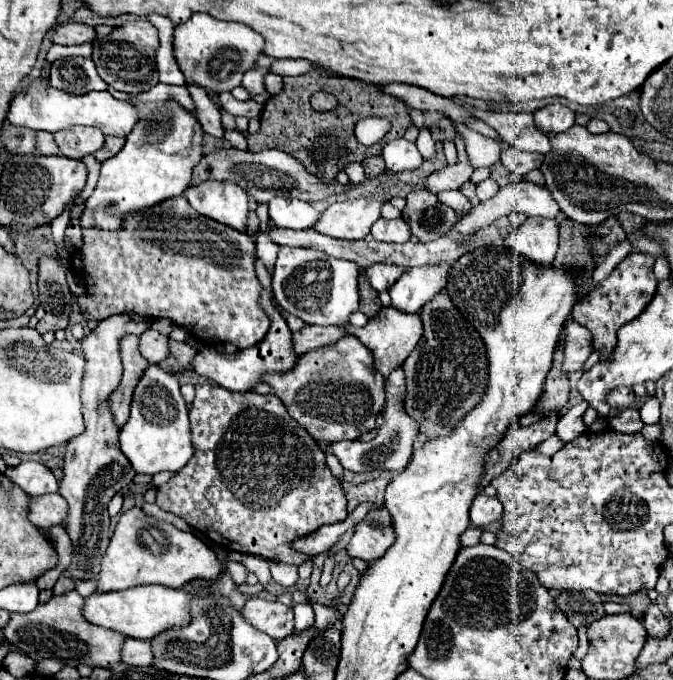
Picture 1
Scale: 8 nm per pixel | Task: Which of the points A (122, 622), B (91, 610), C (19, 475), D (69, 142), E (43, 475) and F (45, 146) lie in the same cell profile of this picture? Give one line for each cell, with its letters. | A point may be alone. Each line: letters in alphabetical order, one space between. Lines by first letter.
A B
C E
D
F

